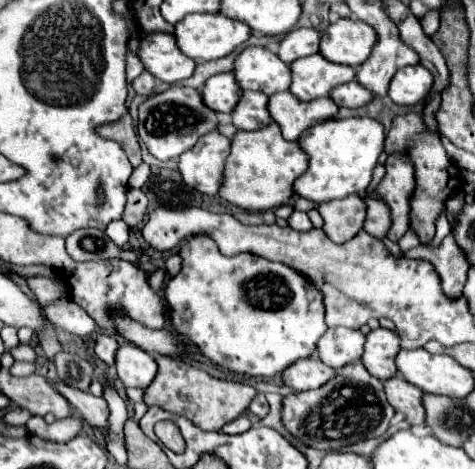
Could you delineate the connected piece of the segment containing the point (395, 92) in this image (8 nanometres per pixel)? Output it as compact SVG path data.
M420 64L404 66L390 80L388 96L396 104L412 106L416 102L422 102L424 96L428 96L430 88L432 88L432 82L434 82L434 78L424 66L420 66Z

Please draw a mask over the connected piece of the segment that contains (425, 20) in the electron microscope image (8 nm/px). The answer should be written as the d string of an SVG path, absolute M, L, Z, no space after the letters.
M436 10L428 12L422 19L420 19L421 26L426 34L434 34L440 26L440 15Z

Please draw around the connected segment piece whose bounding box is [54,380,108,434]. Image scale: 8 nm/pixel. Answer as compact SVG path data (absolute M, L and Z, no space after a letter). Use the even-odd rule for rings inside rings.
M54 380L54 388L70 402L74 412L86 424L100 428L102 434L104 434L104 428L106 428L106 422L108 422L108 406L106 406L106 400L102 396L94 396L90 392L72 388L72 386L64 384L62 380Z

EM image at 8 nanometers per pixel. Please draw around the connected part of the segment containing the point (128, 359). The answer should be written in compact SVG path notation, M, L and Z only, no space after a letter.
M128 342L120 344L116 354L116 370L118 370L118 378L126 388L130 386L148 388L156 376L156 368L158 366L154 358L146 350Z

